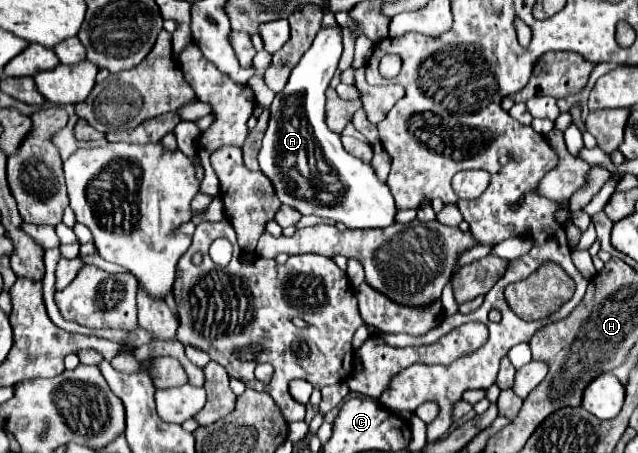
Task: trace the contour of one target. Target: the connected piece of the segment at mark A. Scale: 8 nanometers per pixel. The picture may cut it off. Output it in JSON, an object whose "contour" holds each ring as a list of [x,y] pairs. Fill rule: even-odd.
{"contour":[[[339,26],[329,30],[319,30],[313,46],[301,56],[297,66],[291,70],[287,86],[275,94],[271,104],[269,124],[263,136],[263,144],[259,150],[259,168],[271,180],[277,198],[281,204],[287,204],[301,214],[315,214],[321,218],[333,218],[337,222],[347,224],[349,228],[385,228],[395,222],[395,200],[391,196],[389,186],[379,182],[373,168],[359,158],[351,156],[343,144],[341,136],[331,132],[325,122],[325,90],[337,70],[337,62],[341,58],[341,32]]]}

